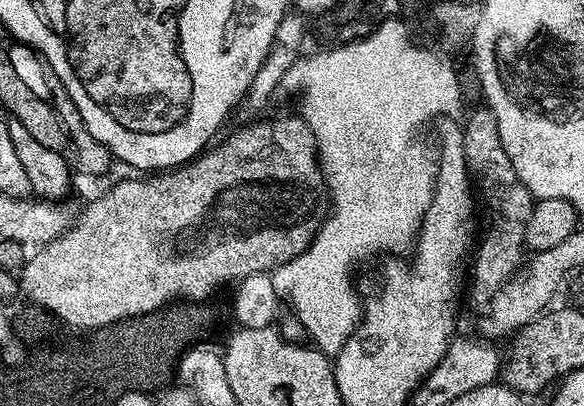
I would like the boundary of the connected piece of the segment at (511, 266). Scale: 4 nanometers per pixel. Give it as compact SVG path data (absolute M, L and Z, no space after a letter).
M479 107L479 118L472 122L471 129L464 129L464 158L470 171L470 178L477 195L480 197L480 204L486 207L486 233L481 233L476 244L476 251L472 256L472 271L468 276L468 296L471 296L476 303L482 306L489 305L490 299L515 276L523 267L522 252L526 243L526 223L534 212L536 203L534 195L516 178L516 170L512 170L512 162L508 162L508 154L504 154L504 146L500 146L500 136L496 130L496 118L491 114L489 108Z

